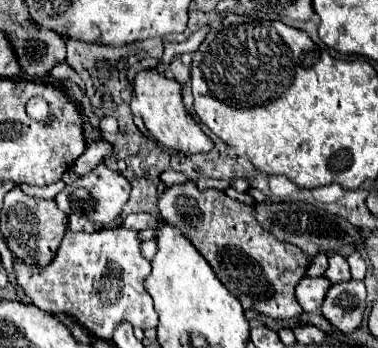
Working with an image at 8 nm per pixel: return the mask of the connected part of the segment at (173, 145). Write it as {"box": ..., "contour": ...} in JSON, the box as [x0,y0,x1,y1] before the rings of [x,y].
{"box":[132,70,214,154],"contour":[[[142,70],[134,78],[134,90],[132,90],[132,112],[138,114],[144,120],[144,126],[154,136],[158,144],[162,144],[164,150],[170,154],[200,154],[208,152],[214,144],[212,140],[200,130],[196,120],[186,112],[182,102],[182,86],[174,78],[166,78],[164,74],[156,70]]]}

